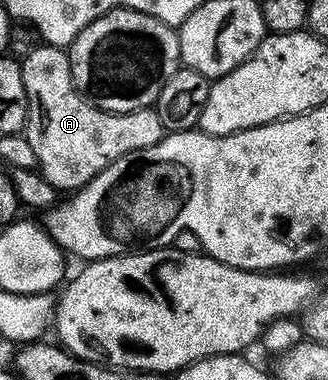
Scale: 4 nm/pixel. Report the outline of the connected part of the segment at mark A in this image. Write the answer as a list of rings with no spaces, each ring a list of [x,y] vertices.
[[[44,43],[37,47],[20,60],[27,98],[24,135],[32,146],[37,171],[54,188],[83,188],[116,158],[156,146],[162,140],[164,129],[153,107],[138,106],[133,110],[96,107],[74,84],[69,51]]]

